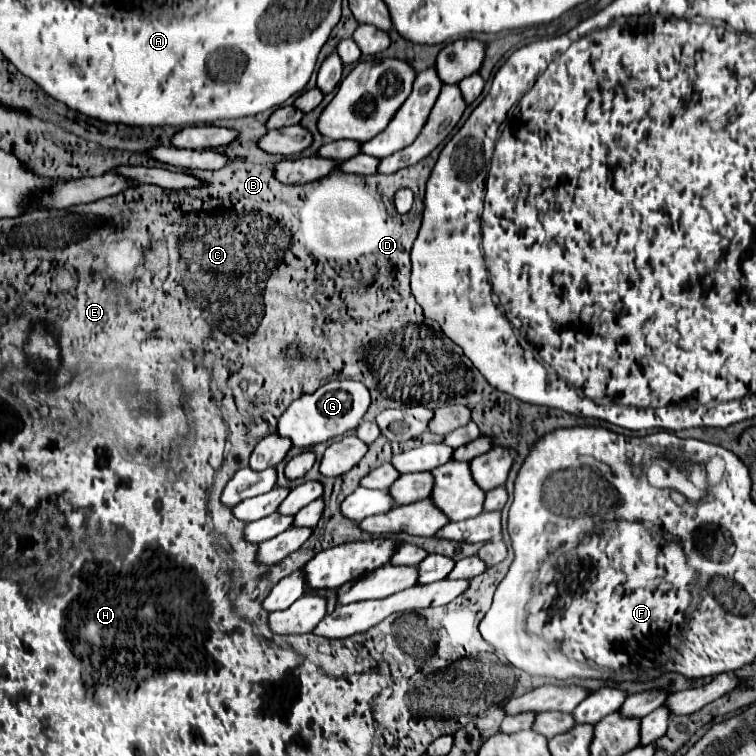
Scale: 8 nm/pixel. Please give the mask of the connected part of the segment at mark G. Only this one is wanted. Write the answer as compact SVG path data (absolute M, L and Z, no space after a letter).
M354 379L330 381L316 389L312 395L302 395L288 405L278 421L278 433L290 437L294 447L312 447L316 443L340 437L358 427L370 407L370 391Z

